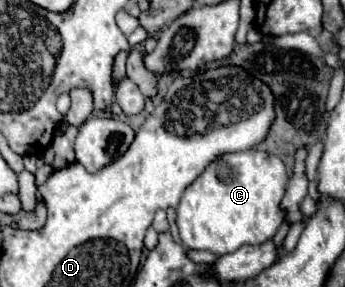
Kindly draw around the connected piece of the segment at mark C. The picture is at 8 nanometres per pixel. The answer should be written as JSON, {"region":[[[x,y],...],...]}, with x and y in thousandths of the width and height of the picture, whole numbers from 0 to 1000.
{"region":[[[710,523],[635,544],[525,683],[507,774],[530,850],[641,892],[681,878],[704,850],[762,850],[786,836],[820,774],[809,704],[826,676],[826,641],[832,592],[791,537]]]}

